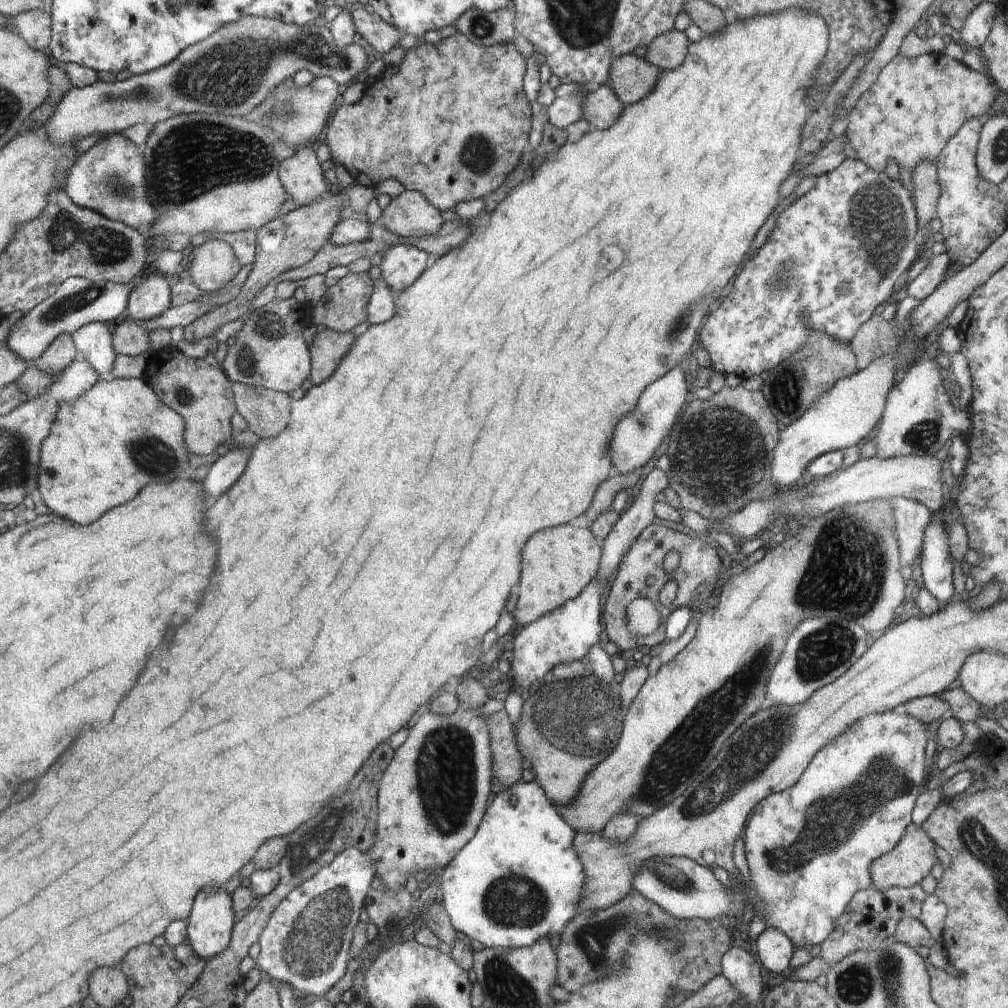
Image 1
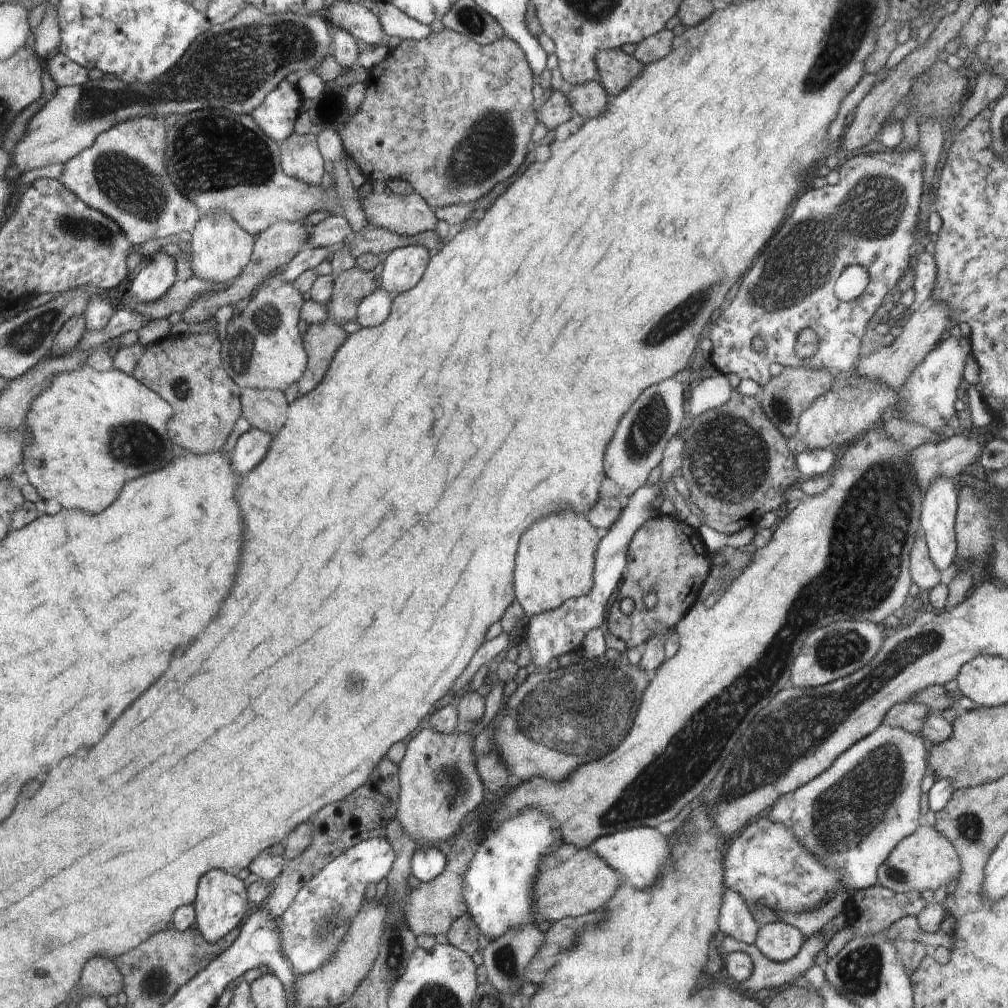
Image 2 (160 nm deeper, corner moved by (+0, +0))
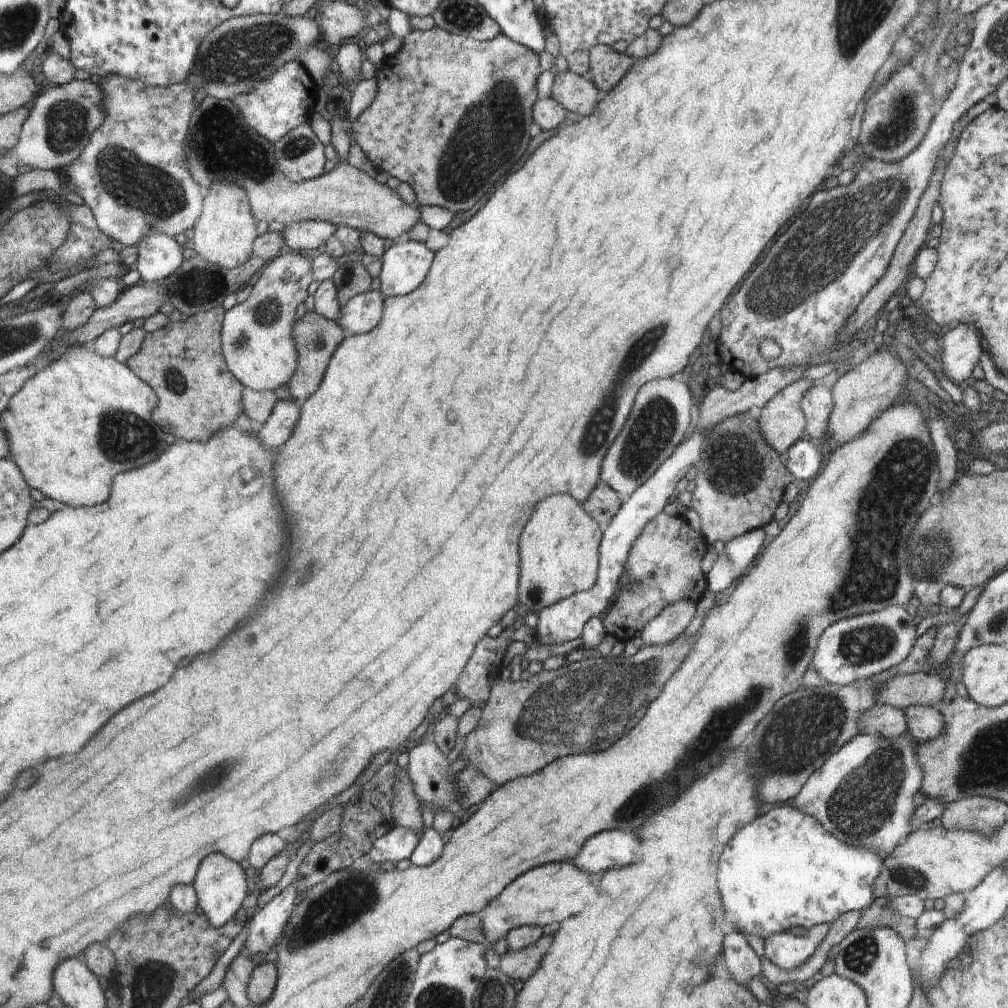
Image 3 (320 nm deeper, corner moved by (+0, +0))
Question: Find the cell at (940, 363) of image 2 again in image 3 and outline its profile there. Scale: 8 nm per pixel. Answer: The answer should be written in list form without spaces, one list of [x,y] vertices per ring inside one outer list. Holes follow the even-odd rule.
[[[972,321],[957,322],[952,325],[943,340],[944,354],[942,356],[942,370],[947,378],[956,385],[966,385],[971,382],[971,372],[982,356],[980,335],[977,326]]]

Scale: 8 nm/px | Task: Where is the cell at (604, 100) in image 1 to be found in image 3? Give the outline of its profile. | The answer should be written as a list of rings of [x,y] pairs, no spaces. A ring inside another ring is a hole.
[[[573,70],[555,72],[555,81],[551,96],[568,112],[586,116],[596,108],[596,87],[584,75],[576,74]]]

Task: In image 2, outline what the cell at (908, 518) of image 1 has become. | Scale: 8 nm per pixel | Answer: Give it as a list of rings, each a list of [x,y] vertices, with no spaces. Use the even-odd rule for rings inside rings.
[[[920,530],[915,538],[909,558],[909,569],[911,581],[920,589],[930,592],[937,584],[940,584],[941,570],[930,558],[923,530]]]

